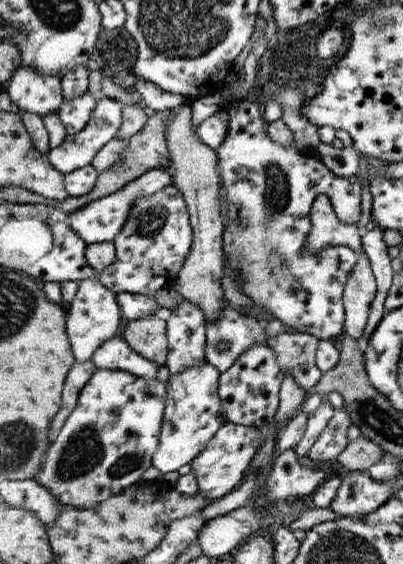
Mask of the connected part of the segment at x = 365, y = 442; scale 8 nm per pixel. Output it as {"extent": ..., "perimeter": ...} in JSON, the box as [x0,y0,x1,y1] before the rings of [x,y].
{"extent":[337,436,383,471],"perimeter":[[[360,436],[347,444],[337,456],[337,462],[350,471],[366,471],[383,457],[383,451],[379,444]]]}

